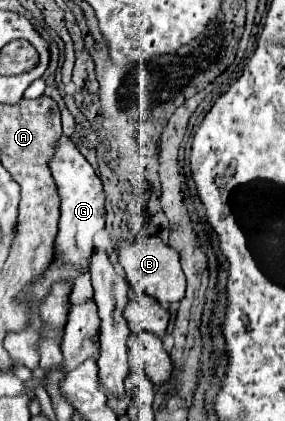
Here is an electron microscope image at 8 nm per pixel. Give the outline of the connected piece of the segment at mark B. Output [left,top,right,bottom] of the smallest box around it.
[114,236,186,304]

